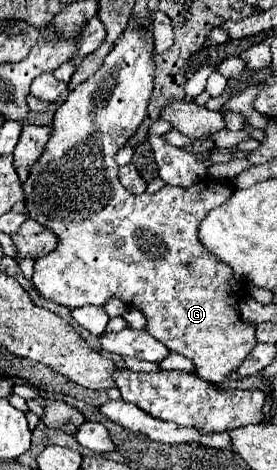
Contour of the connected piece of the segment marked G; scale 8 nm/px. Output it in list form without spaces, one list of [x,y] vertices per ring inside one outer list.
[[[133,17],[117,39],[115,47],[105,57],[103,67],[79,83],[67,101],[55,111],[51,139],[41,155],[41,161],[29,169],[29,179],[23,185],[27,213],[49,227],[57,237],[57,249],[35,261],[33,285],[47,301],[69,309],[81,305],[105,305],[109,297],[119,297],[129,307],[139,309],[147,317],[147,331],[171,351],[189,357],[195,363],[195,373],[211,383],[223,383],[255,349],[255,325],[245,323],[237,311],[241,295],[247,295],[247,285],[233,277],[233,269],[207,253],[199,239],[199,223],[205,215],[229,199],[235,187],[229,181],[207,177],[191,187],[165,185],[157,193],[131,195],[121,185],[115,163],[115,153],[127,143],[147,115],[149,97],[155,81],[153,33],[139,25]]]

